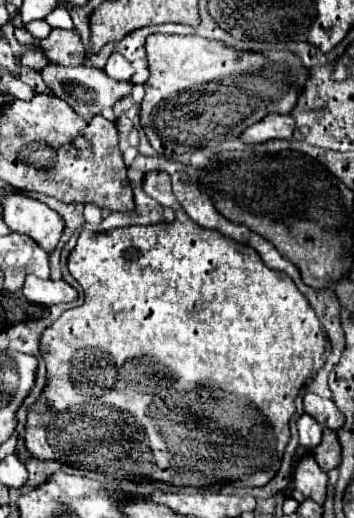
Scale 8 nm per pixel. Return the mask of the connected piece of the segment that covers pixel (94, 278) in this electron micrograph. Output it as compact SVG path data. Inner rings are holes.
M160 170L148 172L148 174L144 176L144 184L142 184L142 186L144 186L144 190L146 190L148 194L152 194L152 198L156 198L164 208L172 208L174 214L176 214L176 218L174 218L174 222L162 222L162 224L147 226L130 225L124 226L124 228L114 228L114 230L108 230L108 232L90 232L90 230L82 230L82 232L80 232L78 242L76 242L76 248L74 248L74 250L70 252L70 256L68 256L68 270L70 270L70 274L76 278L76 282L84 288L84 304L78 306L78 308L66 310L50 328L44 330L44 334L42 334L42 338L40 338L40 356L42 356L44 362L46 362L46 386L44 386L40 398L28 408L26 436L24 436L26 448L28 448L28 452L30 452L34 458L38 458L38 460L48 460L48 458L50 458L50 460L58 460L58 462L62 462L62 464L74 466L74 468L82 468L82 470L90 470L90 472L100 472L100 474L104 474L104 476L120 478L120 480L132 476L132 478L138 478L138 480L142 480L142 482L152 480L152 482L166 482L166 484L172 484L172 486L202 486L202 488L224 488L224 486L234 486L234 484L240 484L242 488L244 488L244 486L264 486L264 484L268 484L268 482L274 478L274 474L278 472L280 460L282 460L282 454L284 454L284 448L286 448L286 444L288 444L288 440L290 440L290 426L288 426L288 422L290 422L290 418L292 418L292 414L294 414L294 410L296 410L296 408L294 408L294 398L298 396L300 386L302 386L308 378L312 378L312 376L324 366L324 362L326 362L326 358L328 358L328 354L330 354L328 336L326 336L326 332L324 332L324 328L322 328L322 324L320 324L320 320L318 320L314 308L310 306L310 302L306 300L306 296L296 288L296 284L292 282L292 278L290 278L288 274L268 268L268 266L260 260L258 252L256 252L254 248L250 248L248 244L240 244L240 242L236 242L236 240L232 240L232 238L220 234L218 230L200 228L196 222L192 222L192 220L188 218L188 214L182 210L182 206L176 202L174 194L172 194L170 174L168 174L168 172L160 172Z

